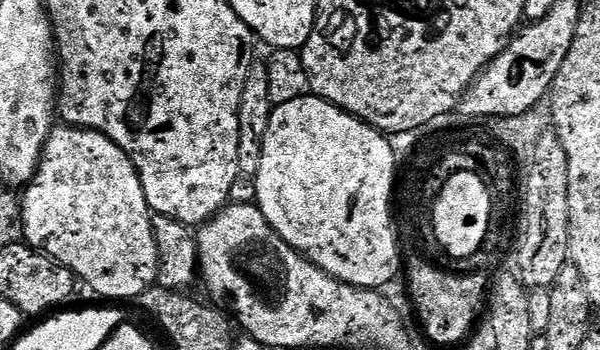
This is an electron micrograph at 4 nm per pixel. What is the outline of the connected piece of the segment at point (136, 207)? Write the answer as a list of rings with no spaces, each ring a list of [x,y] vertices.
[[[68,124],[54,125],[49,131],[49,139],[45,142],[45,147],[41,149],[41,162],[37,166],[37,171],[33,178],[24,187],[20,195],[20,219],[21,228],[24,234],[24,241],[32,246],[34,250],[40,250],[49,258],[54,258],[62,266],[66,266],[71,273],[78,279],[81,278],[97,294],[102,294],[102,299],[117,300],[113,298],[133,298],[140,299],[144,290],[149,289],[157,280],[157,245],[153,235],[153,214],[147,204],[147,196],[143,196],[143,184],[137,175],[135,164],[111,141],[106,134],[101,134],[97,130],[83,130],[79,126],[70,126]]]

